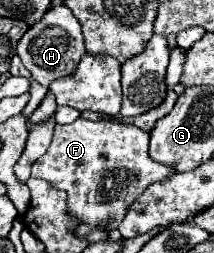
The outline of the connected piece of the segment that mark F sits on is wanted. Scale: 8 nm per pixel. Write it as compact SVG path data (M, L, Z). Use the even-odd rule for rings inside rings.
M77 119L69 125L55 125L53 141L47 149L45 155L41 155L33 167L31 175L43 181L49 181L57 189L65 189L67 195L67 211L71 217L75 217L79 223L89 223L93 229L103 229L103 231L113 231L119 227L121 219L127 215L131 205L137 201L137 197L157 181L165 181L177 171L169 165L157 163L149 157L149 133L135 127L135 125L125 125L113 119L101 119L101 121L87 121L87 119Z

